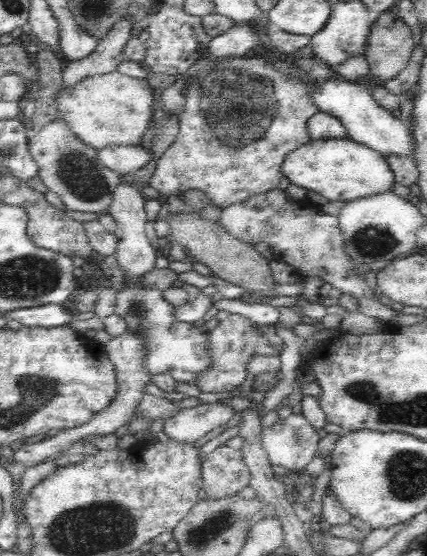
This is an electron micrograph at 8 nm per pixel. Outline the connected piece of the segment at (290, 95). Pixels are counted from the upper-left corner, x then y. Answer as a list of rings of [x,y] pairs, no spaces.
[[[207,45],[202,47],[196,62],[184,74],[180,74],[185,87],[182,87],[184,103],[178,113],[177,138],[158,159],[146,185],[156,189],[165,203],[176,199],[186,189],[198,189],[208,196],[214,206],[222,209],[278,188],[286,156],[311,140],[307,125],[310,117],[320,112],[314,105],[311,91],[333,77],[332,67],[314,55],[290,56],[286,61],[270,61],[246,53],[242,57],[215,59],[209,55]]]

